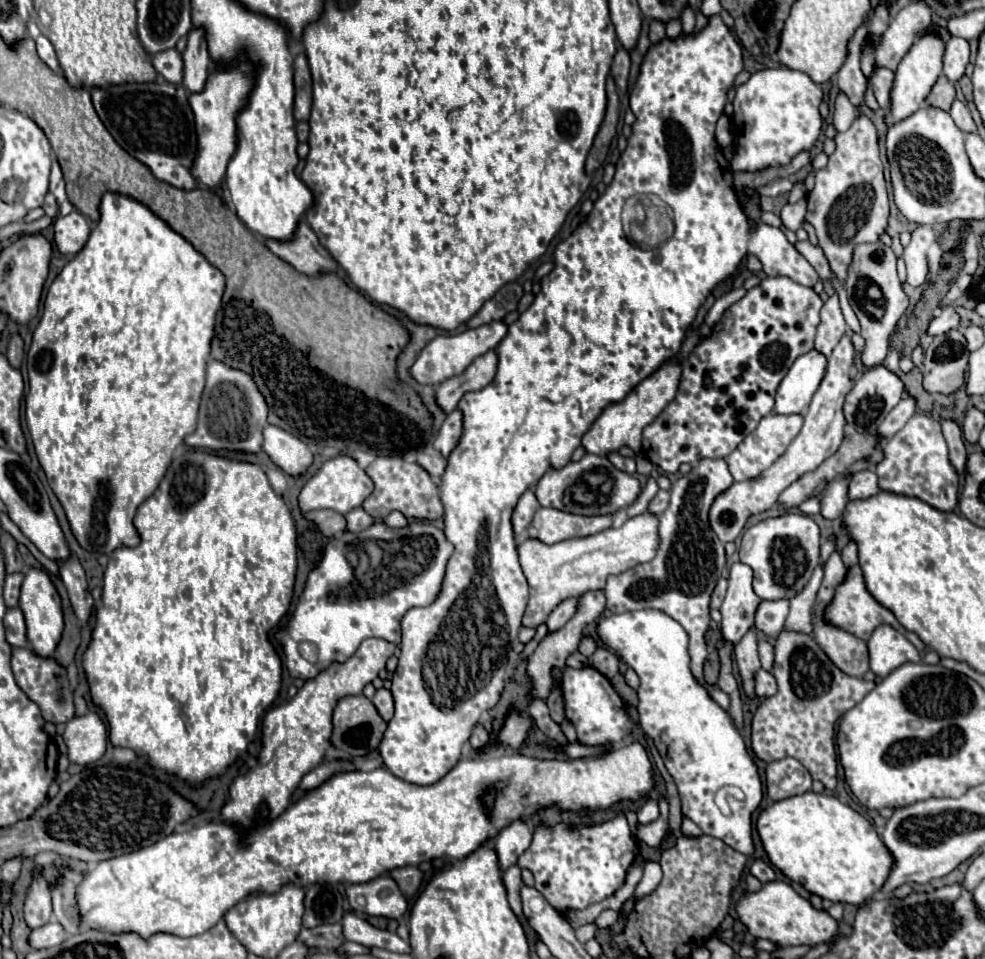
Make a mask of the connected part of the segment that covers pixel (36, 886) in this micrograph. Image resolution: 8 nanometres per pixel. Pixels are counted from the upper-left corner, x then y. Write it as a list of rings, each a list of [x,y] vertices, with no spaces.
[[[33,877],[31,889],[25,899],[25,921],[29,929],[39,929],[45,923],[49,923],[53,917],[51,909],[51,893],[47,889],[47,883],[39,877]]]

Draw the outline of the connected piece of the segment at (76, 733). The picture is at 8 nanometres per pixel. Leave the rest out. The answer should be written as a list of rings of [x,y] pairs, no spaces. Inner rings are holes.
[[[89,711],[69,721],[63,739],[69,747],[69,761],[89,765],[99,761],[107,749],[107,725],[95,711]]]

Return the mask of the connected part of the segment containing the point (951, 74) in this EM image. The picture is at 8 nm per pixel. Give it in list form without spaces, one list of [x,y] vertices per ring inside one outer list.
[[[951,37],[947,41],[947,47],[945,47],[945,55],[943,55],[943,73],[947,75],[947,79],[951,83],[957,83],[963,75],[965,75],[965,67],[969,65],[969,41],[963,39],[963,37]]]

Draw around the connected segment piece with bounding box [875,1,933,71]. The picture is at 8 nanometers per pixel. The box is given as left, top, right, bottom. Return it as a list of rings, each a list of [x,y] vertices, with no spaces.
[[[913,1],[901,9],[881,35],[881,43],[875,51],[875,67],[897,71],[899,61],[909,51],[915,37],[931,27],[931,15],[933,11],[925,1]]]

